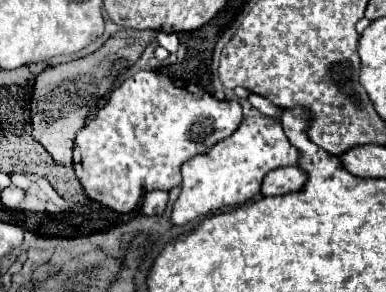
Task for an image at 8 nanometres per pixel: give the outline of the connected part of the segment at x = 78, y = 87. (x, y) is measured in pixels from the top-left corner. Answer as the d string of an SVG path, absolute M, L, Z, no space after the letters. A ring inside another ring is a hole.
M119 30L97 52L67 64L51 66L37 76L31 100L33 138L49 150L57 164L73 164L73 142L89 112L115 86L119 76L123 76L141 58L147 44L151 44L155 36L155 30Z

